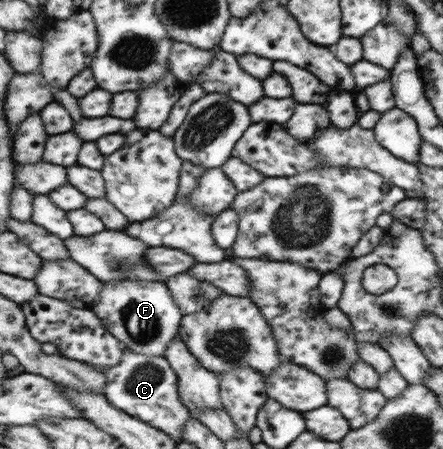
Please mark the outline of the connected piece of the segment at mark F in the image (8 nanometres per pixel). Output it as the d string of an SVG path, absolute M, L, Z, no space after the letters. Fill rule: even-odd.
M120 280L103 282L91 310L109 333L134 353L162 357L166 346L179 333L183 313L164 281Z

